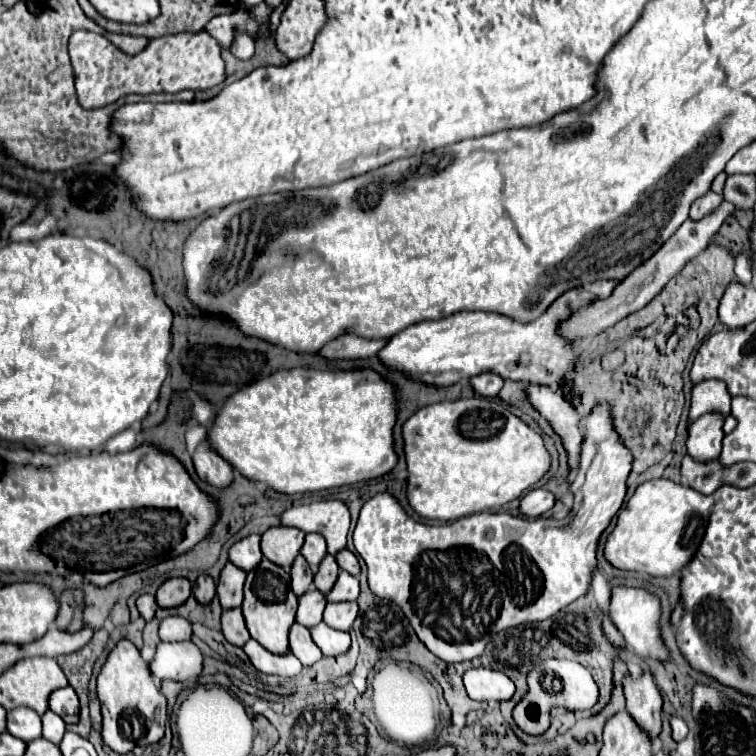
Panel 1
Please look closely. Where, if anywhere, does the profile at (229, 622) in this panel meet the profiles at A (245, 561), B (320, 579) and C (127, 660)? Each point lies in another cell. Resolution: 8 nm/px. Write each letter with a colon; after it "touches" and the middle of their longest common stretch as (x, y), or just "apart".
A: apart
B: apart
C: apart

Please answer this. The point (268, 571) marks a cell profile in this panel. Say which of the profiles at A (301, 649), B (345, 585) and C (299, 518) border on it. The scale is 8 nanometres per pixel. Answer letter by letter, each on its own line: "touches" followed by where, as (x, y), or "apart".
A: touches (289, 636)
B: apart
C: apart

